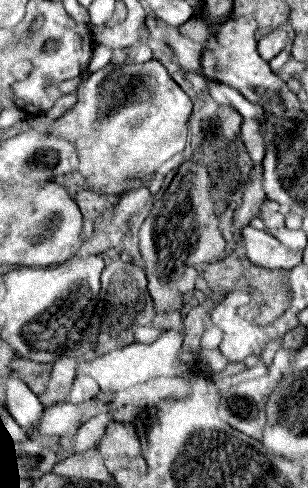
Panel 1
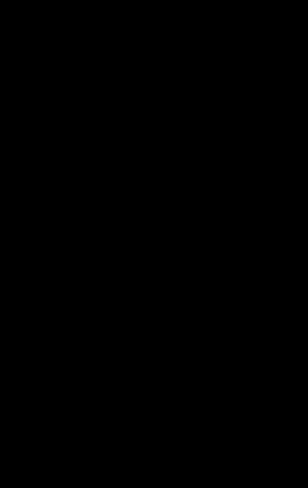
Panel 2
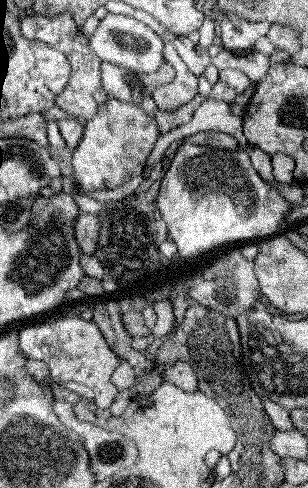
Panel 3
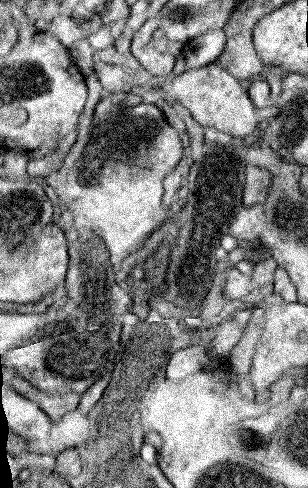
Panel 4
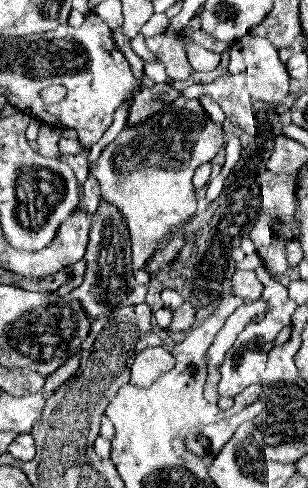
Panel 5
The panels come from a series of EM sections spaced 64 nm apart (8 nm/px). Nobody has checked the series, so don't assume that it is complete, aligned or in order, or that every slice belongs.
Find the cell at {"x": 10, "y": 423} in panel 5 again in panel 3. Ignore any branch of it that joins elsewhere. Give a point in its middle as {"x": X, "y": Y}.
{"x": 292, "y": 444}

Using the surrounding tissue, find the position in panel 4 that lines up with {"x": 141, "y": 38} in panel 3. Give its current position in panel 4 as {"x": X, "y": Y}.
{"x": 181, "y": 8}

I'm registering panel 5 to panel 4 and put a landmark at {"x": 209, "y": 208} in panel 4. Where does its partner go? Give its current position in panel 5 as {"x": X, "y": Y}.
{"x": 234, "y": 210}

